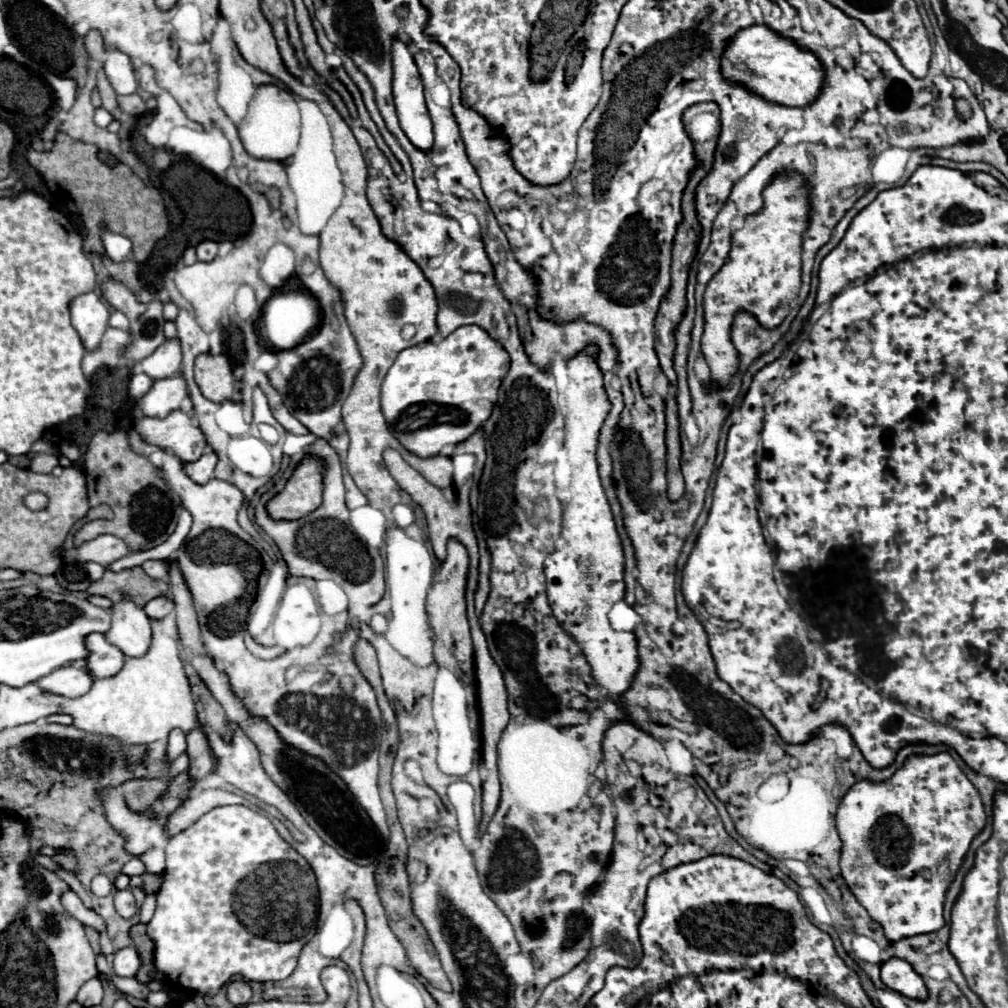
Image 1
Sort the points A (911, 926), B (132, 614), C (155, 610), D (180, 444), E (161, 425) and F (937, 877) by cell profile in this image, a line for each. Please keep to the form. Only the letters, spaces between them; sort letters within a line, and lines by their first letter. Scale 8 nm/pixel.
A F
B
C
D E

